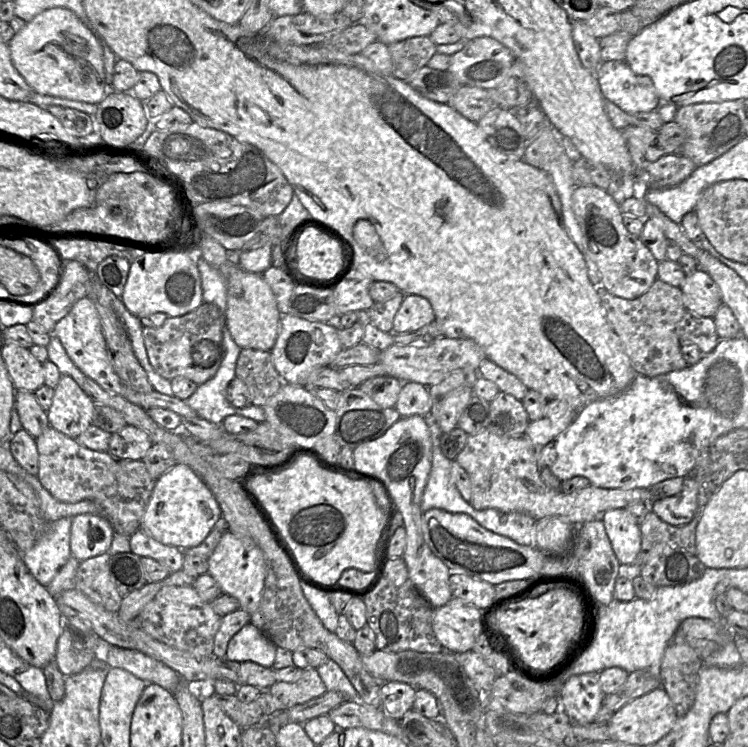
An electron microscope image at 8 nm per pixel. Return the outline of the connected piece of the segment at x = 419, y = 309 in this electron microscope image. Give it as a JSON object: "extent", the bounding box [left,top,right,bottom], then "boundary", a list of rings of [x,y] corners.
{"extent":[393,295,435,334],"boundary":[[[405,295],[393,321],[393,334],[414,332],[433,322],[435,314],[430,302],[417,295]]]}

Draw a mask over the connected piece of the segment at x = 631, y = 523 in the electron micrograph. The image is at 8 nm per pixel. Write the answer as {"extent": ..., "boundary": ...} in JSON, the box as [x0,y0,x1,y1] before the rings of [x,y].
{"extent":[601,508,641,563],"boundary":[[[619,508],[604,512],[601,520],[619,563],[634,563],[641,550],[640,526],[634,518],[626,508]]]}

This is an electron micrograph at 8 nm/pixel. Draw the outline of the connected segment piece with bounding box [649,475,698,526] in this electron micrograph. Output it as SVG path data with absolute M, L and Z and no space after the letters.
M692 475L685 477L679 493L649 504L650 511L672 526L684 526L691 522L697 508L698 484Z

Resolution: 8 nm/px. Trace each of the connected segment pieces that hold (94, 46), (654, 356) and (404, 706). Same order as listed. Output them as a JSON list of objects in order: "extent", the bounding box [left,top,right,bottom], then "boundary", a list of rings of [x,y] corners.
[{"extent":[7,7,113,105],"boundary":[[[54,7],[39,13],[7,44],[14,67],[38,94],[97,105],[113,90],[105,81],[101,43],[67,8]]]},{"extent":[596,279,688,377],"boundary":[[[656,279],[644,294],[634,299],[615,296],[604,287],[596,288],[606,317],[637,374],[654,377],[688,366],[676,334],[677,325],[687,311],[681,288]]]},{"extent":[379,683,416,720],"boundary":[[[382,683],[379,690],[379,708],[386,716],[399,720],[412,709],[415,693],[416,688],[407,683]]]}]

